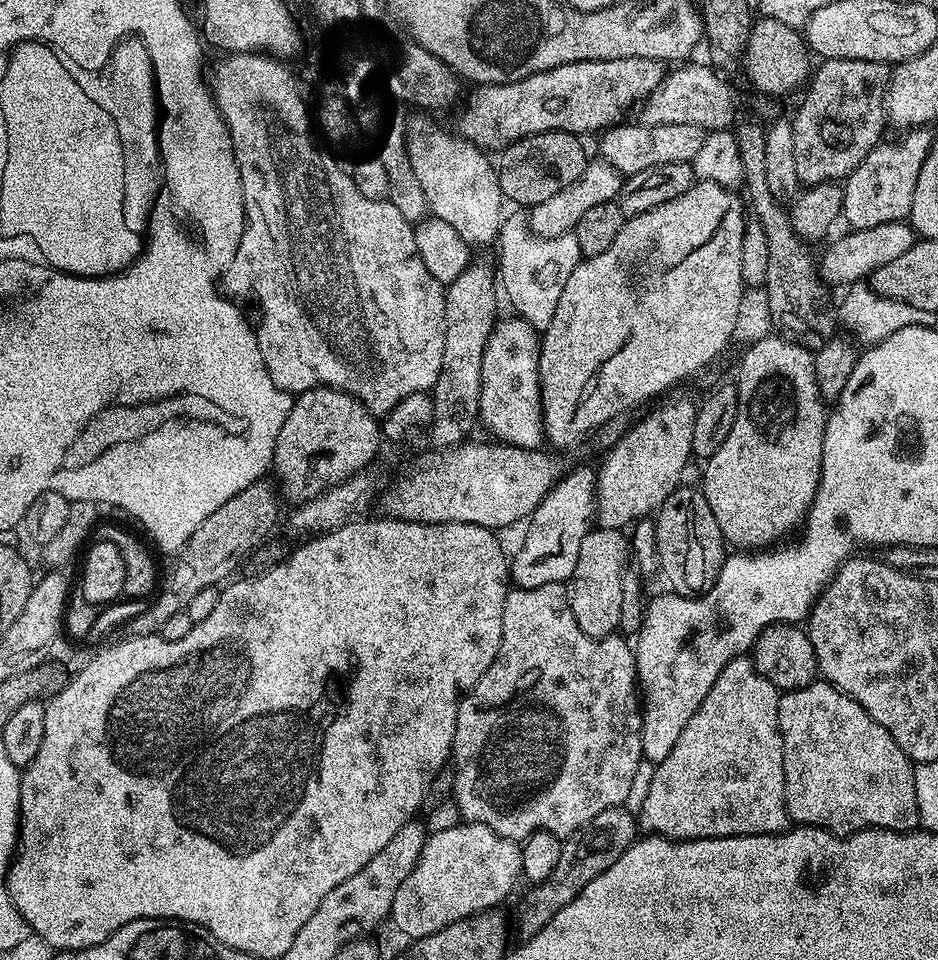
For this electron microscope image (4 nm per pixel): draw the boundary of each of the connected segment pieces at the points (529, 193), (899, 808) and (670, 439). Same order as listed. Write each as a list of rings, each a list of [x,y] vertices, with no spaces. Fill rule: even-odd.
[[[564,131],[540,132],[538,135],[524,136],[516,143],[501,151],[498,158],[497,172],[499,174],[499,186],[505,199],[509,203],[516,203],[522,208],[531,208],[540,202],[546,202],[569,184],[574,183],[581,177],[588,163],[586,152],[575,133]]]
[[[813,682],[781,695],[778,726],[784,747],[784,797],[788,819],[800,826],[851,834],[866,828],[911,832],[920,828],[914,762],[894,738],[854,698],[827,682]]]
[[[676,396],[665,404],[660,404],[645,420],[640,420],[632,429],[621,435],[620,441],[607,449],[605,458],[598,464],[596,473],[596,514],[595,519],[601,528],[627,529],[636,521],[651,517],[670,498],[674,489],[681,487],[679,474],[682,466],[693,459],[692,439],[694,438],[694,418],[697,401],[688,396]]]

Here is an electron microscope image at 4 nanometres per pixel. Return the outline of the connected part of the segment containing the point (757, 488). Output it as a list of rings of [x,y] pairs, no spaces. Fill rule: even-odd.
[[[779,334],[764,336],[756,340],[744,352],[740,360],[740,369],[736,372],[734,383],[738,398],[738,414],[734,414],[734,426],[730,426],[730,434],[726,434],[726,442],[714,450],[714,454],[702,468],[702,491],[706,502],[710,502],[710,510],[714,510],[714,518],[718,521],[718,530],[722,530],[725,541],[733,544],[736,550],[767,550],[779,545],[792,531],[803,525],[806,517],[812,512],[812,503],[820,485],[820,471],[822,470],[822,446],[824,445],[824,422],[826,419],[826,403],[820,396],[818,382],[815,381],[815,362],[813,353],[807,348],[798,346],[794,342],[785,340]]]

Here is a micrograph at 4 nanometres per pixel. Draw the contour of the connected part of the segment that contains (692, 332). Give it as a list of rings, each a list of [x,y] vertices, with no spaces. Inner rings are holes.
[[[700,180],[693,183],[690,190],[686,190],[686,194],[682,194],[678,198],[674,198],[670,202],[662,202],[662,206],[654,206],[654,210],[646,210],[646,214],[638,214],[637,216],[627,217],[622,226],[622,230],[618,230],[618,238],[614,238],[614,242],[610,242],[607,250],[602,250],[602,254],[594,254],[587,258],[581,259],[578,267],[574,270],[574,274],[570,274],[570,279],[566,282],[566,287],[562,289],[562,298],[558,298],[558,310],[554,310],[554,318],[550,318],[550,326],[543,329],[540,337],[540,405],[542,406],[542,414],[544,415],[544,439],[550,445],[556,448],[572,448],[579,440],[584,440],[593,435],[603,424],[613,423],[623,412],[628,412],[631,408],[636,408],[639,404],[644,404],[647,400],[664,392],[667,388],[675,386],[679,380],[684,380],[687,376],[692,376],[695,372],[700,372],[728,343],[732,340],[732,335],[736,332],[736,323],[740,320],[740,307],[744,304],[744,292],[746,293],[746,285],[742,278],[742,234],[746,223],[746,208],[742,203],[741,197],[735,191],[729,190],[715,184],[709,180]]]

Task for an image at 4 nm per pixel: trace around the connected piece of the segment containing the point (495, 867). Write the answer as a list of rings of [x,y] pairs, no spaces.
[[[459,823],[429,835],[410,878],[394,894],[390,920],[409,941],[421,940],[467,916],[495,909],[511,894],[516,879],[521,879],[522,854],[517,841],[502,838],[481,824]]]

